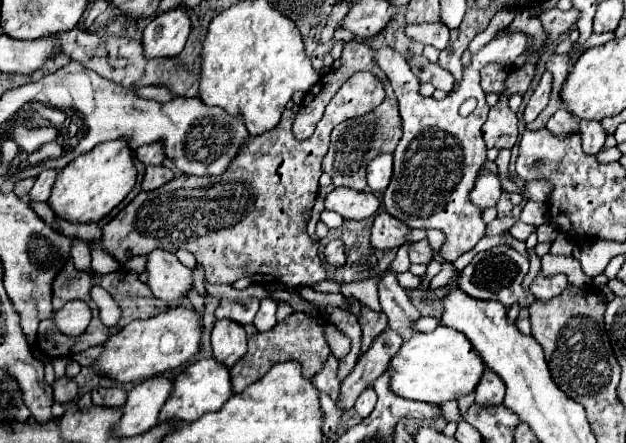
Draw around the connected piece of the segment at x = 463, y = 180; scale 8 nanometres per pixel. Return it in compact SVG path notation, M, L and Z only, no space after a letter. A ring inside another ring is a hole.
M510 34L488 42L480 52L472 54L472 64L464 70L464 78L456 92L450 92L444 100L426 98L418 92L420 82L410 72L406 58L392 48L376 52L376 62L386 72L396 98L400 102L402 116L402 140L394 152L394 172L388 188L382 194L384 208L408 224L410 228L440 228L446 234L446 242L440 256L454 262L460 254L472 250L484 236L484 222L480 208L476 208L468 194L474 186L476 172L486 160L486 144L482 140L482 124L488 116L488 102L480 88L480 70L490 62L514 62L526 50L526 34ZM476 98L478 106L468 116L460 116L464 100Z

